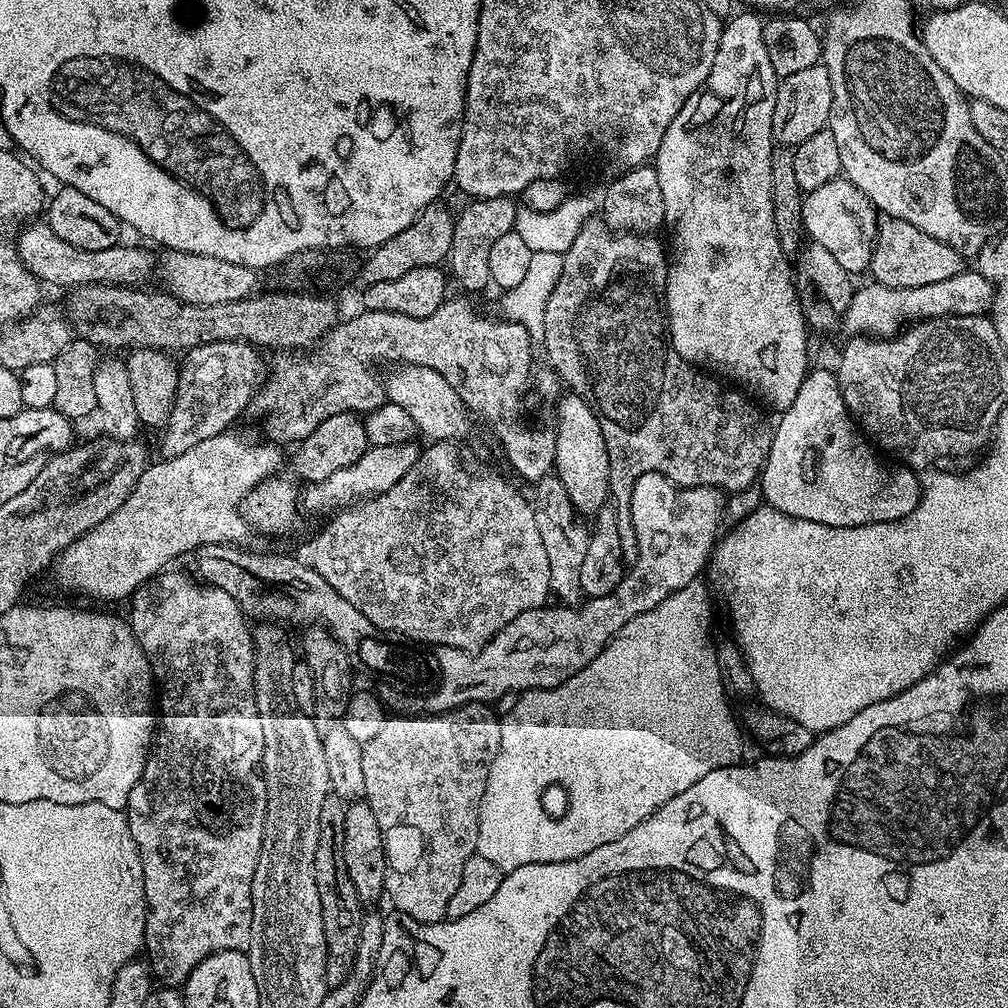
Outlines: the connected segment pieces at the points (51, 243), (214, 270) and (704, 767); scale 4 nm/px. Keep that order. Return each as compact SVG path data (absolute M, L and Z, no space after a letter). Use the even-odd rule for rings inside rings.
M32 222L19 229L14 256L37 281L57 284L71 290L87 284L119 284L121 286L144 286L154 276L154 256L144 248L123 248L117 246L106 250L82 250L70 246L54 234L46 222ZM40 223L40 224L36 224ZM21 231L21 232L20 232Z
M171 250L159 257L158 272L164 275L163 287L182 302L198 306L222 306L222 302L246 300L257 291L261 273L250 266L238 266L238 262L222 262L222 258L209 258L206 254L190 254Z
M704 582L682 586L682 590L670 594L666 602L658 602L654 610L646 610L646 614L630 618L630 622L626 622L626 626L622 626L622 630L618 630L616 637L604 647L602 654L598 654L598 658L594 658L590 666L578 670L574 678L562 682L557 688L529 688L528 691L519 693L514 710L503 713L500 721L502 742L498 742L498 754L490 766L486 790L480 799L480 837L476 843L479 856L494 862L494 866L498 866L505 874L514 871L518 866L582 858L582 854L590 854L590 850L598 850L598 846L606 846L606 842L614 842L617 838L622 838L622 834L630 834L630 830L634 830L638 822L650 818L650 814L666 806L670 798L682 794L682 790L690 790L690 786L706 778L710 770L737 763L741 759L742 728L738 723L738 716L732 713L732 708L728 705L729 693L726 691L724 677L720 675L720 663L716 657L717 645L712 644L712 636L708 633L711 628L712 600L708 597L707 586ZM552 780L560 780L560 784L568 788L568 797L572 800L568 816L564 816L564 820L548 820L548 816L544 816L544 808L540 808L540 788L552 784Z

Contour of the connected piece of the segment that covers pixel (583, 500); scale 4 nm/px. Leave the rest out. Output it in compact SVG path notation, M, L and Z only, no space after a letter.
M564 394L556 401L554 474L562 482L562 486L566 486L566 494L570 494L570 502L581 517L595 517L609 503L610 458L606 454L606 442L602 442L602 426L598 426L594 410L581 396Z

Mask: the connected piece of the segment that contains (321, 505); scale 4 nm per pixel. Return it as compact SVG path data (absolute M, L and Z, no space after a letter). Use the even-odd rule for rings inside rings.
M416 442L407 444L399 444L398 446L372 446L366 454L362 454L362 458L358 458L358 462L354 462L350 466L346 466L342 470L334 470L334 474L330 474L330 478L318 480L307 485L308 488L302 492L302 508L308 512L328 512L335 513L337 510L344 510L349 506L355 506L368 499L369 496L377 496L386 490L390 490L390 486L394 486L394 482L398 482L398 478L402 478L402 474L406 474L410 470L410 466L414 466L414 462L418 462L422 448Z

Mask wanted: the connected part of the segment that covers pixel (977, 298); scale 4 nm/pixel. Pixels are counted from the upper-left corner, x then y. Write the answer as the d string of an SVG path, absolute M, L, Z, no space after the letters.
M965 270L954 274L954 278L913 288L888 288L885 284L868 282L865 288L857 287L853 291L842 328L852 336L887 338L921 320L937 320L943 316L982 316L991 309L993 291L991 282L977 270Z

